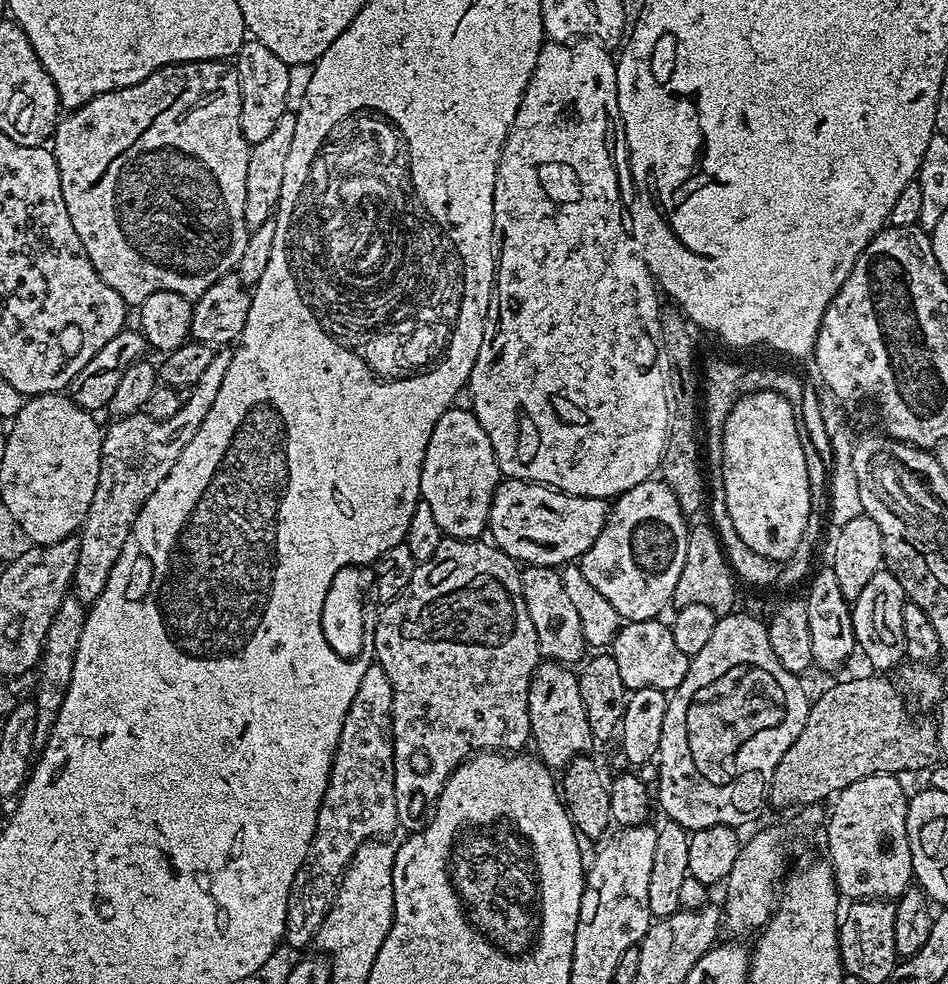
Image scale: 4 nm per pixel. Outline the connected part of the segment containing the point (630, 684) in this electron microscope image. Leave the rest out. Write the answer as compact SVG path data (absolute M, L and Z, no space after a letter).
M663 619L633 620L625 623L610 645L610 655L618 662L622 682L629 690L637 688L657 688L671 693L680 685L688 673L689 656L678 650L674 634Z

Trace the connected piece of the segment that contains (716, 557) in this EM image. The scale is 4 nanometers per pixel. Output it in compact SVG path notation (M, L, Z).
M708 522L693 523L688 529L686 562L682 562L682 575L678 577L678 586L674 586L672 604L677 609L686 606L710 606L717 617L727 616L737 607L736 588L738 589L738 577L732 570L729 553L724 551L715 528Z

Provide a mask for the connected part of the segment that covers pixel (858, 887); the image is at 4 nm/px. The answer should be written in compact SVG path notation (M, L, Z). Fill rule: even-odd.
M890 772L863 776L858 778L858 782L850 782L850 786L837 792L831 801L832 812L830 808L826 816L826 829L828 828L826 860L832 869L832 877L836 879L837 892L849 901L887 900L895 902L913 883L912 855L906 834L906 810L910 796L909 793L904 793L900 780L899 775Z

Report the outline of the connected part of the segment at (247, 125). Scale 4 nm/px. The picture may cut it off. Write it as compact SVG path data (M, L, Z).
M248 38L245 39L239 54L234 57L234 63L238 70L238 82L242 90L242 134L249 146L262 142L274 130L278 118L282 118L284 112L289 111L288 91L292 88L292 76L290 66L266 50L262 42Z

